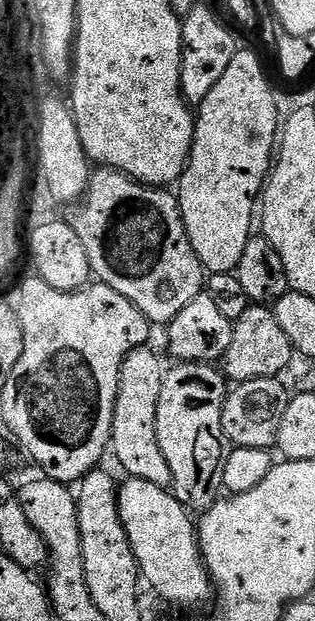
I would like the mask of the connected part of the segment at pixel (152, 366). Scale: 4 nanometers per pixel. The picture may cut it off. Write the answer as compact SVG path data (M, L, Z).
M148 346L134 349L124 359L118 382L118 398L114 406L110 452L116 455L117 462L128 471L127 475L131 479L168 486L171 485L172 475L166 466L166 458L162 458L162 450L158 450L156 437L158 394L162 394L163 381L162 367Z

